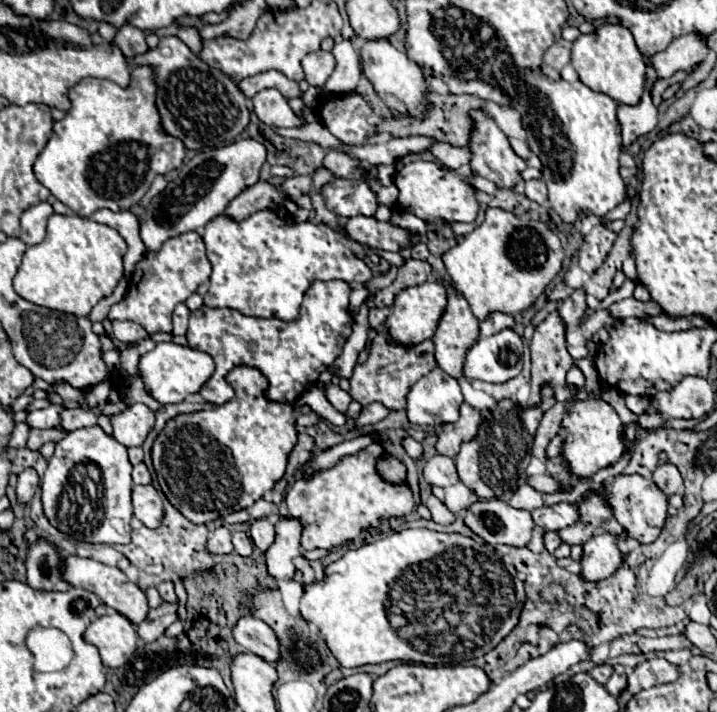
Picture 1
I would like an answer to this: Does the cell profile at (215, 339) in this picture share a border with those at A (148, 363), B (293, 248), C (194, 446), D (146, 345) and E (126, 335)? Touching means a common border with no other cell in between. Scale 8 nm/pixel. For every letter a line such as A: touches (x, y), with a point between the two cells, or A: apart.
A: touches (212, 360)
B: touches (278, 317)
C: touches (262, 391)
D: apart
E: apart

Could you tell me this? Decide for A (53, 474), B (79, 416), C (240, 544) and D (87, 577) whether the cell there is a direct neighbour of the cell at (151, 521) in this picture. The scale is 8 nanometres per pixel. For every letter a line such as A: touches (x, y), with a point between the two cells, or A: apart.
A: touches (131, 500)
B: apart
C: apart
D: apart

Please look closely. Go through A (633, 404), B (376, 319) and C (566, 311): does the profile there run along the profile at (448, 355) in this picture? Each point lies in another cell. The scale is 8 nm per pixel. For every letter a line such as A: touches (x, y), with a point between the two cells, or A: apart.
A: apart
B: apart
C: apart

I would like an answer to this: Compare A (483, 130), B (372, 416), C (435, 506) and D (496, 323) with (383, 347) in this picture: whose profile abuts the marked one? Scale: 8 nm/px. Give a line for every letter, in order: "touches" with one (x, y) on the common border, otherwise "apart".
A: apart
B: touches (379, 403)
C: apart
D: apart

